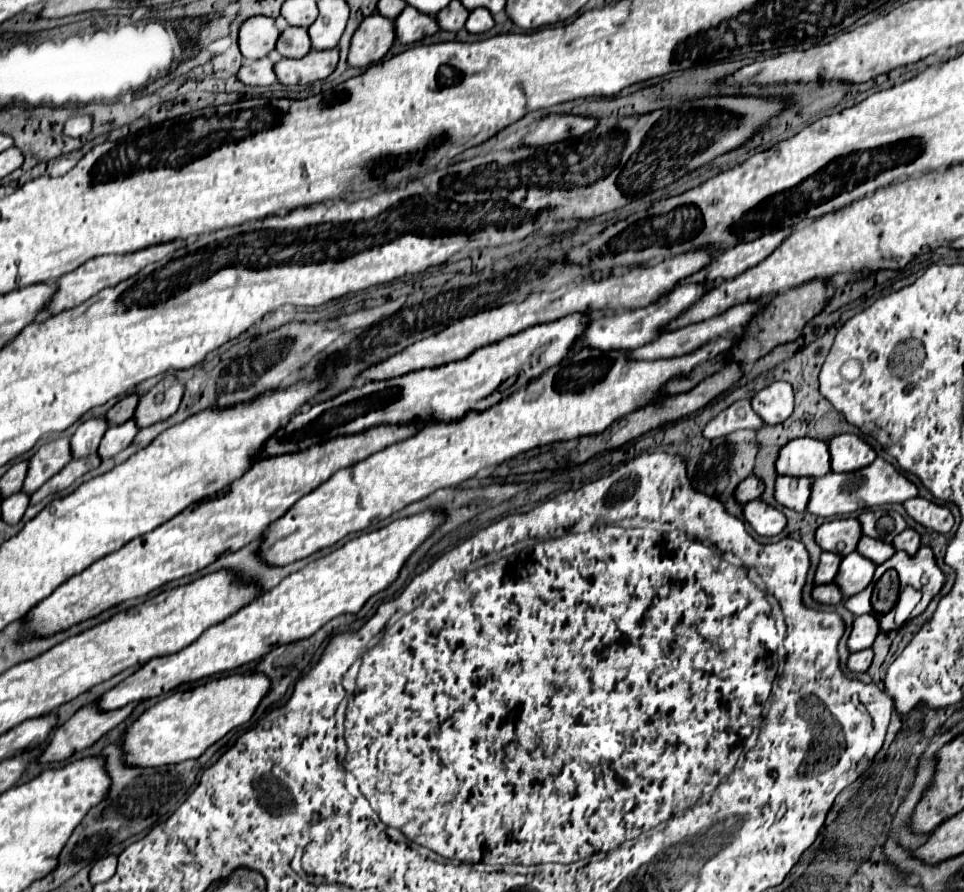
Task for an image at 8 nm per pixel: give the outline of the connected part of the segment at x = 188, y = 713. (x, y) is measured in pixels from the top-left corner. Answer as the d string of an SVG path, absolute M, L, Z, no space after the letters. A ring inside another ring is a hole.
M261 673L227 675L189 691L179 691L143 711L123 733L123 761L131 767L163 767L201 757L233 727L247 723L259 701L269 691L269 679Z

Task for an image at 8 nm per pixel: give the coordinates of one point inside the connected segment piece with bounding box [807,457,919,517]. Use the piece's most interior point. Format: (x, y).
(837, 493)

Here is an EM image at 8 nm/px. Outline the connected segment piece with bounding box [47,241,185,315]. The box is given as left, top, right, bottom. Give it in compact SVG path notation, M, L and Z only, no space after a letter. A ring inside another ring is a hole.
M173 241L173 243L165 243L165 245L147 247L147 249L141 249L141 251L135 251L135 253L127 253L127 255L103 255L103 257L89 259L87 263L83 263L83 267L77 267L75 271L59 277L59 287L57 287L55 295L51 297L51 301L47 303L47 311L51 315L55 315L55 313L61 313L61 311L65 311L69 307L77 307L79 303L91 299L93 295L97 295L101 289L113 287L113 285L121 283L123 279L129 279L131 275L141 271L145 265L167 257L171 251L175 251L175 249L183 247L183 245L185 245L183 241Z

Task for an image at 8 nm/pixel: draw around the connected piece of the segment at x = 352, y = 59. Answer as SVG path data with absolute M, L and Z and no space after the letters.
M371 15L355 31L347 61L351 67L367 67L371 63L377 63L389 53L393 41L395 41L393 21L381 15Z

